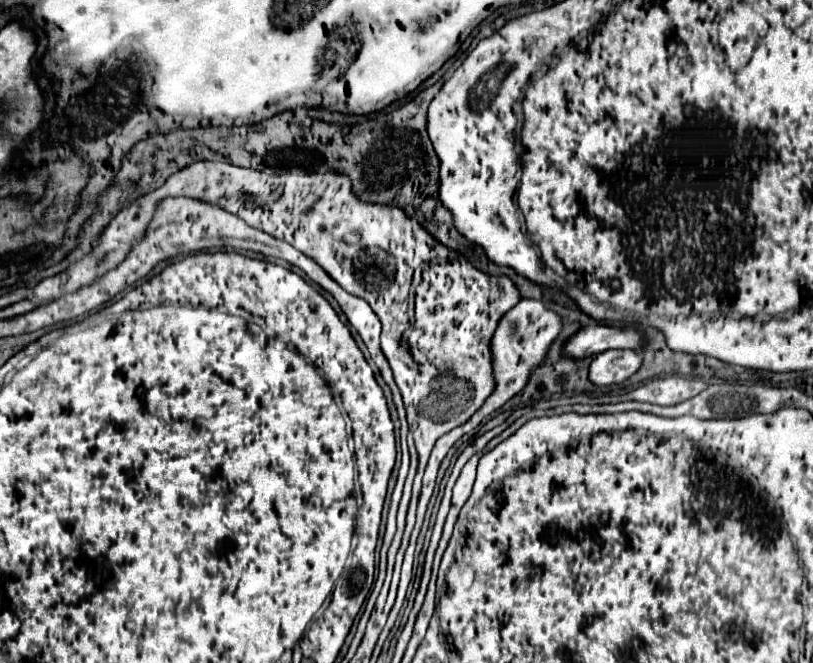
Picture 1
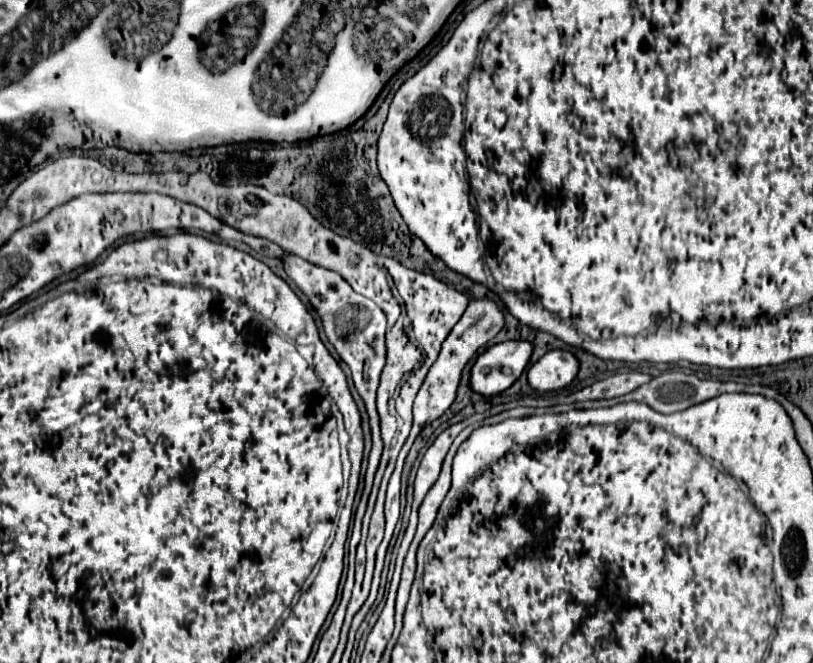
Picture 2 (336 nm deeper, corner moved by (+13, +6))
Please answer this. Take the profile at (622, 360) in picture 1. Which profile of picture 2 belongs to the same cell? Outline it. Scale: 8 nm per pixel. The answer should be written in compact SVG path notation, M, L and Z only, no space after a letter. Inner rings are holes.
M550 350L528 370L528 384L540 392L566 388L578 374L580 362L568 350Z

